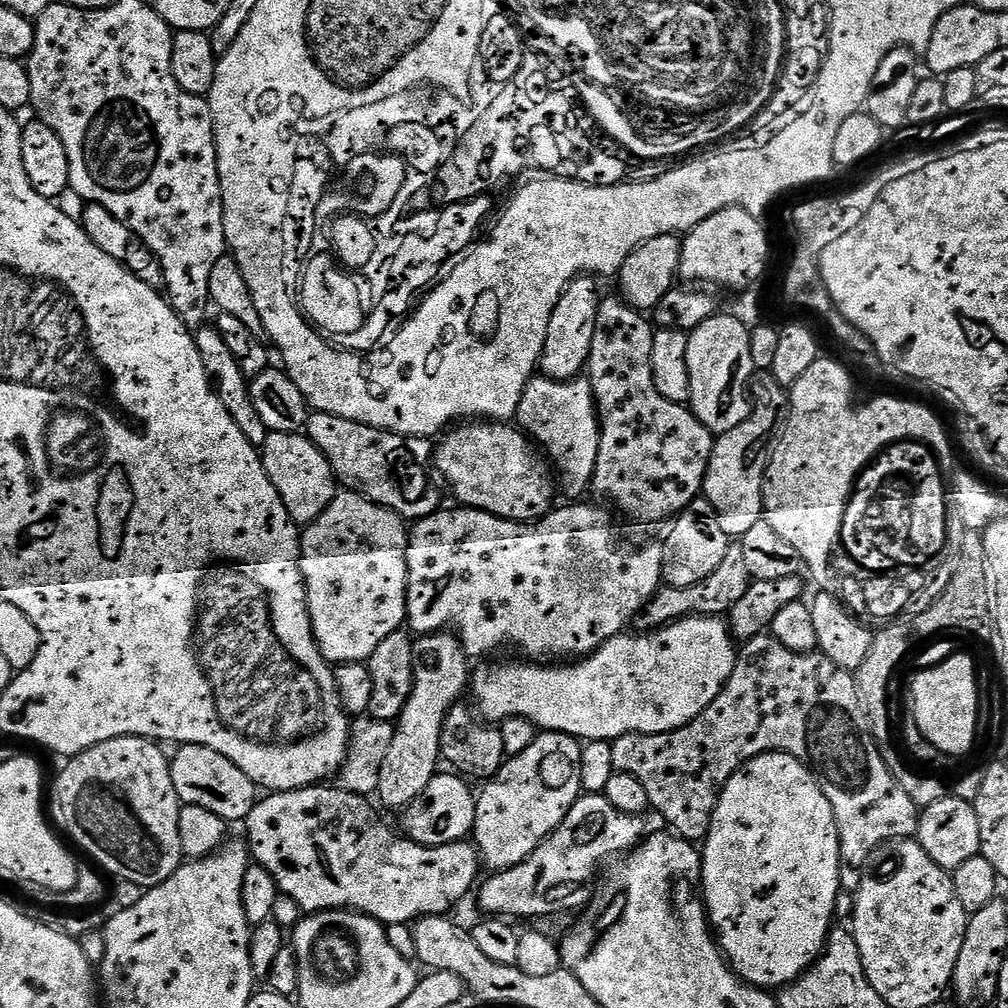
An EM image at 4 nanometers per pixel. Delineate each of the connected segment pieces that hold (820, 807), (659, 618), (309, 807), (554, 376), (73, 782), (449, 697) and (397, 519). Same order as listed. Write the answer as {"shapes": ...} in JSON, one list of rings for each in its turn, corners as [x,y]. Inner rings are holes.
{"shapes":[[[[767,752],[748,761],[739,772],[728,780],[724,793],[720,796],[718,806],[712,815],[712,825],[708,831],[708,839],[702,844],[702,867],[700,883],[704,897],[704,907],[708,910],[708,923],[720,945],[733,972],[745,984],[765,990],[780,990],[800,979],[826,951],[828,933],[834,927],[832,915],[836,912],[836,899],[840,896],[840,835],[834,818],[834,810],[822,790],[820,781],[812,770],[801,760],[785,752]]],[[[729,554],[722,562],[716,573],[706,578],[702,584],[695,584],[689,588],[661,587],[656,594],[656,599],[644,609],[642,621],[645,629],[659,630],[678,620],[685,620],[687,616],[715,616],[723,617],[723,612],[731,613],[742,601],[750,585],[750,577],[746,570],[746,562],[743,555]],[[732,608],[732,609],[731,609]]],[[[328,786],[265,795],[265,800],[263,797],[257,803],[246,821],[251,859],[272,875],[283,895],[298,902],[301,913],[351,910],[373,916],[385,926],[408,926],[422,916],[451,913],[451,908],[459,900],[466,899],[472,887],[472,891],[477,887],[481,879],[482,857],[475,843],[459,842],[428,848],[416,844],[411,838],[403,836],[403,840],[380,821],[379,814],[372,809],[371,799],[348,792],[341,786],[324,787]]],[[[581,274],[577,276],[562,294],[562,298],[550,318],[550,330],[546,334],[546,342],[540,355],[538,368],[543,375],[552,380],[574,380],[587,369],[590,350],[594,346],[594,330],[598,326],[598,314],[600,313],[600,301],[602,299],[602,292],[596,289],[595,282],[597,283],[591,275]]],[[[123,736],[102,742],[68,760],[56,788],[56,812],[65,830],[76,839],[77,846],[85,848],[105,873],[116,875],[119,881],[134,882],[145,890],[169,880],[179,870],[184,856],[180,841],[182,805],[174,790],[172,765],[169,757],[164,757],[163,750],[159,743],[143,740],[141,736]]],[[[440,632],[437,634],[424,634],[415,641],[414,655],[416,665],[414,666],[414,678],[416,682],[412,687],[412,697],[404,708],[398,723],[395,725],[396,737],[393,748],[389,752],[389,758],[381,768],[378,797],[388,808],[408,808],[416,799],[427,793],[431,780],[436,777],[439,764],[442,764],[442,736],[444,734],[444,723],[452,708],[461,699],[464,687],[468,684],[468,663],[470,657],[465,645],[455,635],[448,636]]],[[[340,490],[332,497],[327,510],[314,523],[303,529],[300,537],[300,569],[304,575],[304,588],[308,591],[308,617],[312,619],[312,633],[316,635],[316,645],[320,647],[320,652],[327,658],[329,664],[343,666],[371,661],[382,646],[382,642],[397,635],[405,627],[408,619],[408,538],[410,528],[409,525],[404,525],[404,519],[405,517],[401,513],[378,506],[367,500],[365,496],[359,496],[356,492]]]]}

